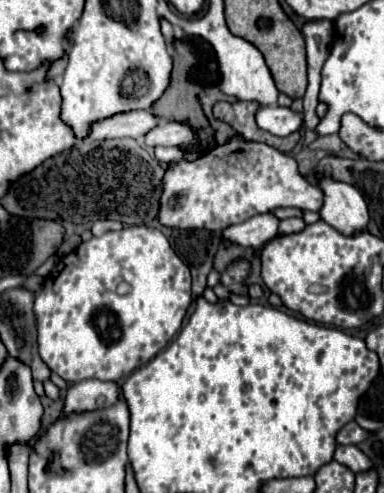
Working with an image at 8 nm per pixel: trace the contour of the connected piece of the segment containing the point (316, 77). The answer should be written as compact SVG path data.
M315 20L315 22L305 22L301 28L301 34L305 38L307 46L307 64L309 64L309 86L303 96L303 120L305 128L317 130L317 92L321 86L321 68L325 60L329 58L329 48L333 42L333 24L329 20Z

